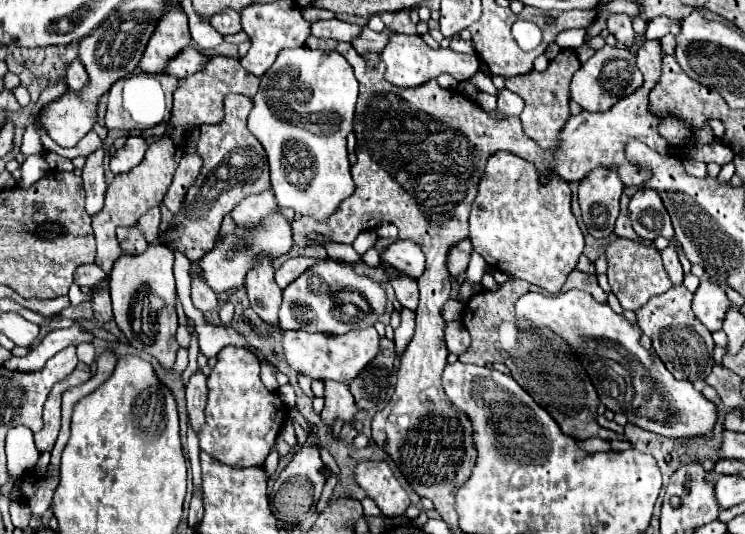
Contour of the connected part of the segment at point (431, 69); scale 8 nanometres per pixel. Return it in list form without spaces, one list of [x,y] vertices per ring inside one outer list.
[[[392,32],[388,38],[388,44],[382,50],[382,62],[386,64],[384,78],[400,88],[416,88],[424,82],[430,82],[432,78],[438,78],[440,74],[450,74],[454,80],[464,82],[470,80],[478,72],[478,56],[470,54],[458,54],[450,48],[430,48],[418,34],[400,34]]]

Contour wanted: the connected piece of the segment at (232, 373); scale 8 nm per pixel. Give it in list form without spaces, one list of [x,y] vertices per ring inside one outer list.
[[[226,346],[220,350],[216,366],[208,376],[208,402],[204,416],[206,422],[198,436],[200,450],[232,468],[250,468],[264,464],[286,422],[288,410],[278,394],[262,384],[258,358],[248,350]]]

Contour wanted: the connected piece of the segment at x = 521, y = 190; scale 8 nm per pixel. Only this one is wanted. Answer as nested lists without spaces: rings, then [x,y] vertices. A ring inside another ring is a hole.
[[[500,150],[488,158],[484,178],[480,180],[480,190],[476,202],[472,204],[468,222],[470,222],[470,242],[490,268],[502,270],[514,278],[546,288],[550,294],[560,292],[562,284],[566,282],[568,274],[576,268],[576,262],[584,250],[584,236],[570,210],[568,182],[556,178],[556,174],[550,174],[548,182],[540,184],[540,172],[536,172],[536,166],[506,150]]]

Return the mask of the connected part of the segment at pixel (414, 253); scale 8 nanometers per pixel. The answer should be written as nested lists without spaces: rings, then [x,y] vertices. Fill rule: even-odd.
[[[412,240],[392,242],[388,248],[382,250],[380,258],[382,258],[382,262],[402,270],[410,278],[420,278],[426,266],[426,258],[424,258],[420,246],[414,244]]]

